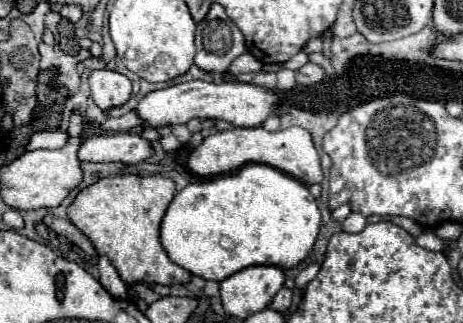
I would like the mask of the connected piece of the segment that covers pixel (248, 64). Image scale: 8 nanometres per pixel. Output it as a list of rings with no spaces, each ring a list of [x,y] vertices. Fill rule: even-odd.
[[[244,53],[232,61],[230,65],[230,73],[232,75],[240,75],[241,73],[258,73],[262,71],[262,63],[250,53]]]

